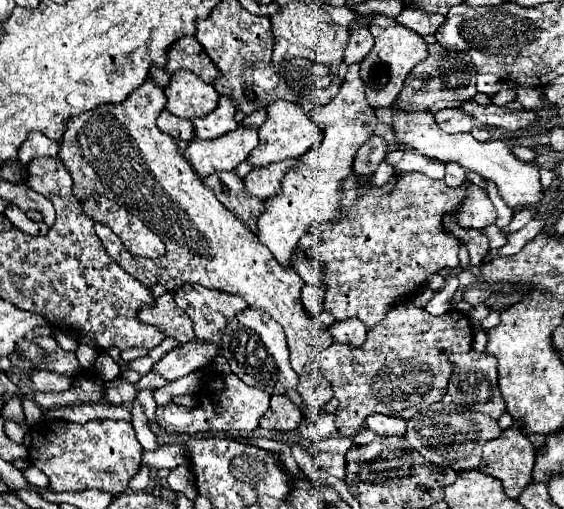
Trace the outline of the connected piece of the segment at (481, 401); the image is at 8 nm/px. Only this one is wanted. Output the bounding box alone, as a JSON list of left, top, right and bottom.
[448,352,504,420]

